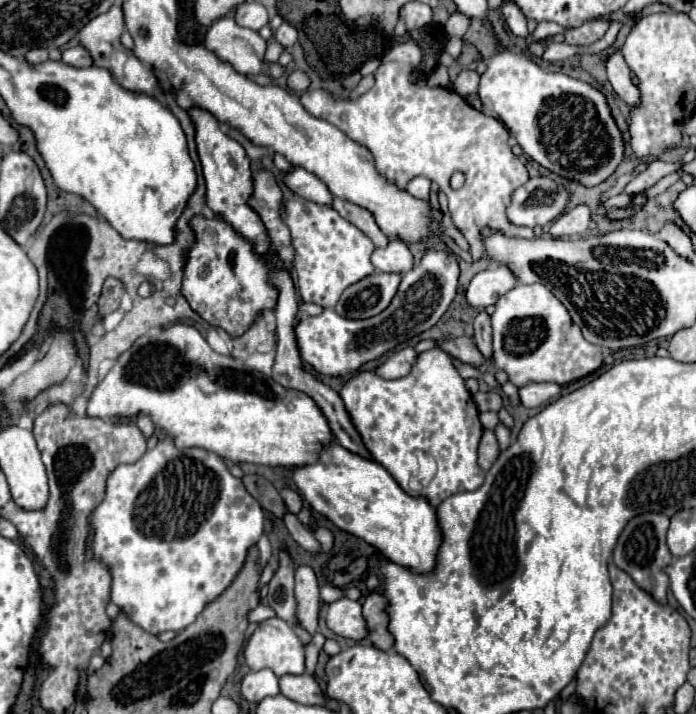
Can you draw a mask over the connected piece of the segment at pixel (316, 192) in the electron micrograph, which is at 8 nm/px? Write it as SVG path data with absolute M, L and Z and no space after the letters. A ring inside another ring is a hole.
M293 168L293 172L289 172L285 176L285 184L301 198L321 204L321 206L331 206L333 204L333 194L329 192L329 188L311 172L303 170L303 168Z

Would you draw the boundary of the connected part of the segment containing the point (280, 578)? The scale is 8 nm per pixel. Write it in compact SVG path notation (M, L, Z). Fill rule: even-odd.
M283 548L279 552L279 568L269 582L267 602L281 620L285 620L287 624L293 626L299 640L303 644L309 644L313 636L305 628L301 628L297 622L297 602L293 596L293 574L295 574L295 562L293 562L289 550Z

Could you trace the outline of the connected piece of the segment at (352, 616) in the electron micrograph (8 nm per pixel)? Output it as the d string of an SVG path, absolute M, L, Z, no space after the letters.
M341 598L329 604L327 610L327 626L343 638L363 640L367 636L367 622L361 612L361 602L353 602L349 598Z

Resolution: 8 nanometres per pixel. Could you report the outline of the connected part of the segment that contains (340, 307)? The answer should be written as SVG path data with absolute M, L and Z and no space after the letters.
M375 272L345 288L339 302L335 304L335 312L343 318L353 320L377 316L381 310L389 306L391 298L397 292L399 282L401 282L399 274Z

